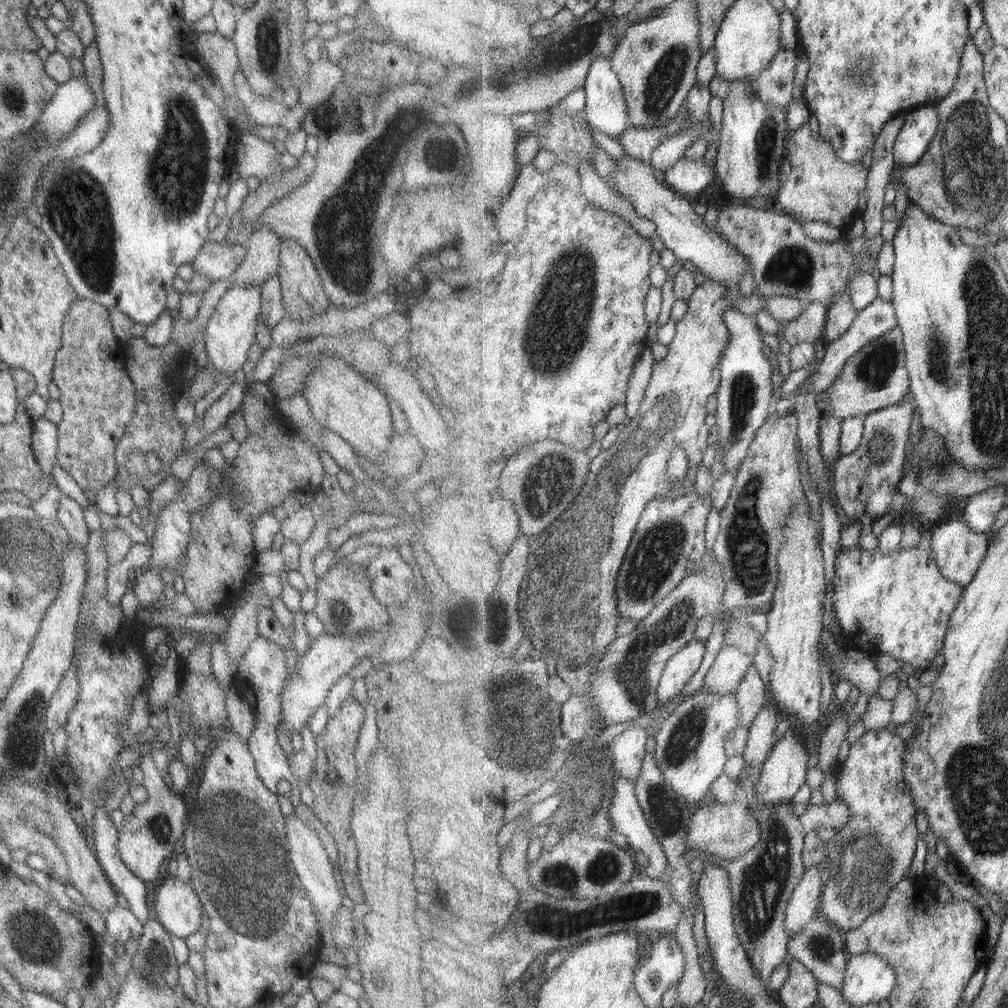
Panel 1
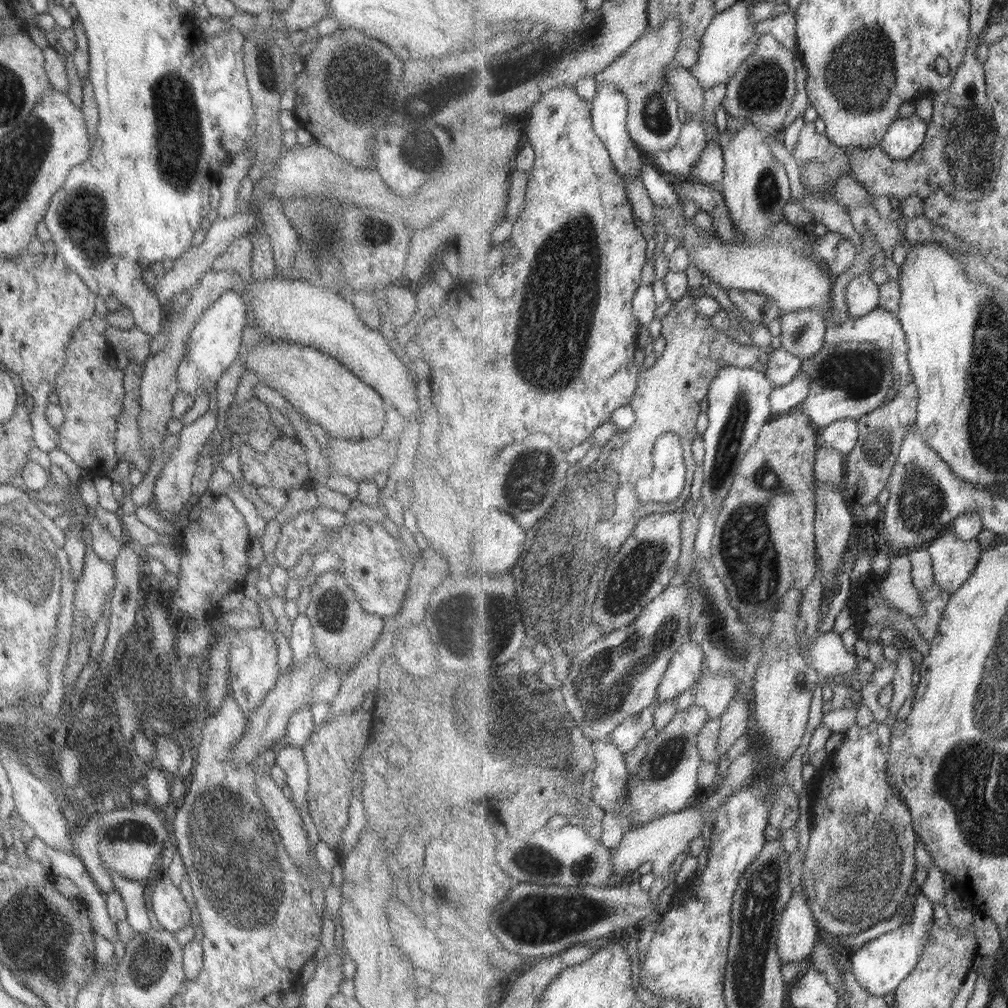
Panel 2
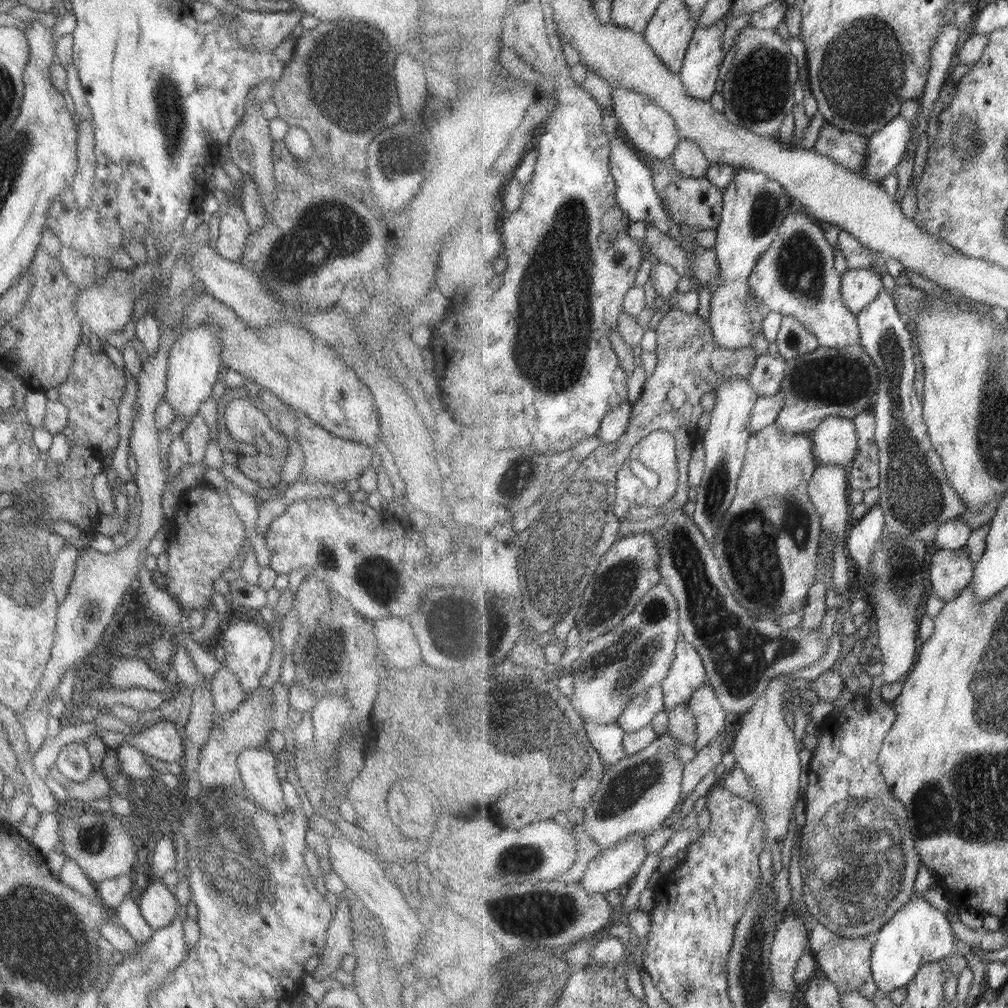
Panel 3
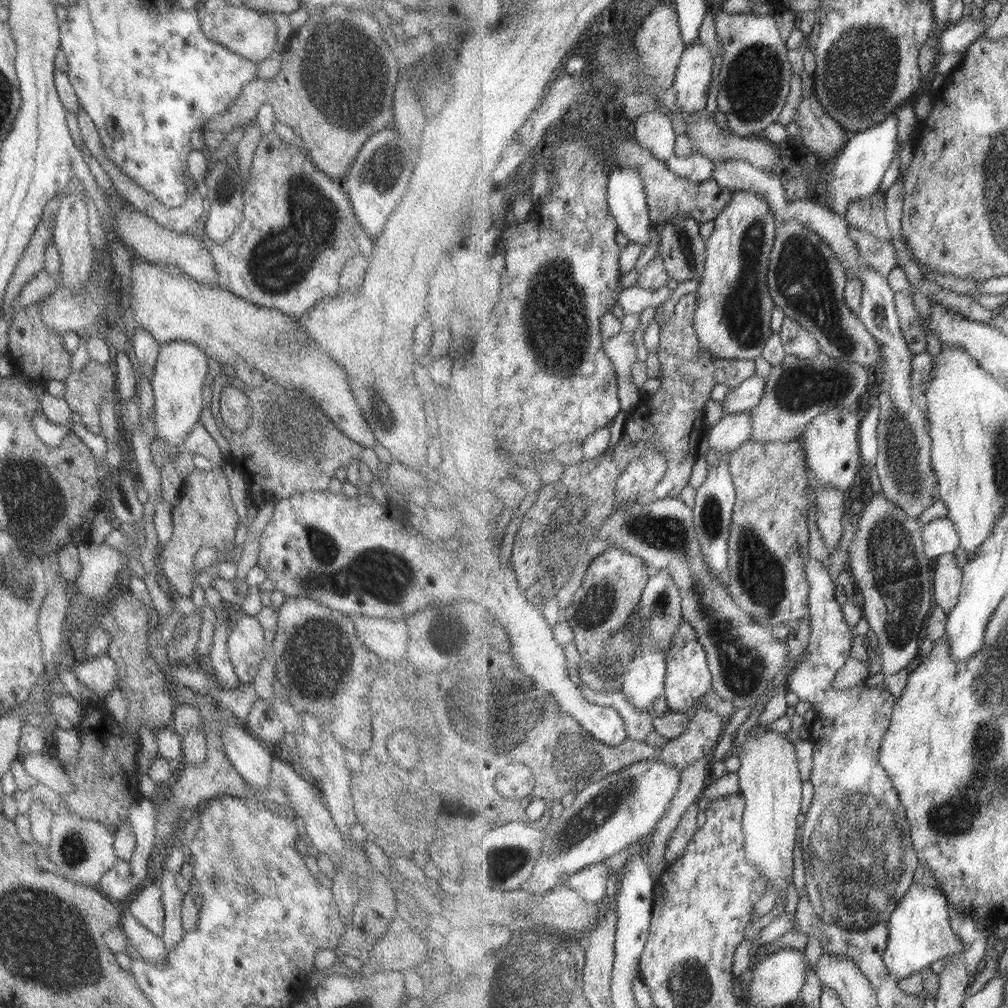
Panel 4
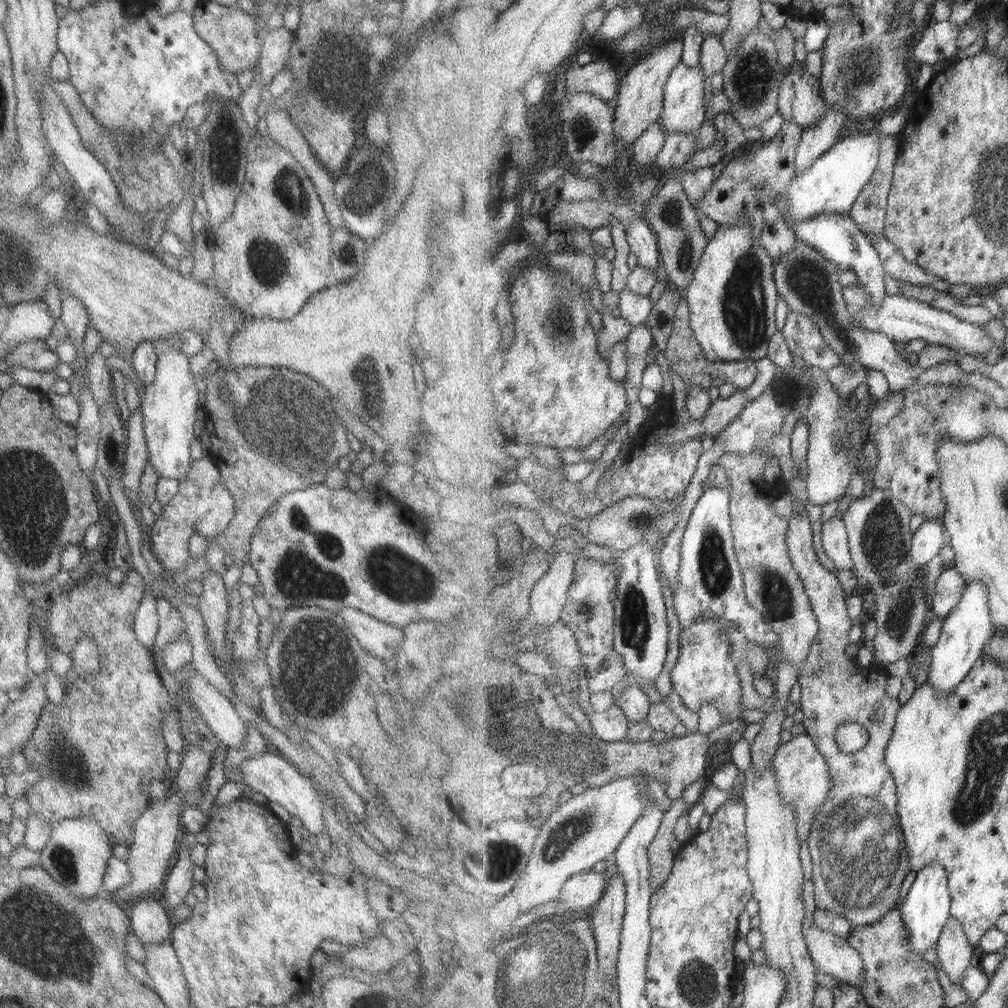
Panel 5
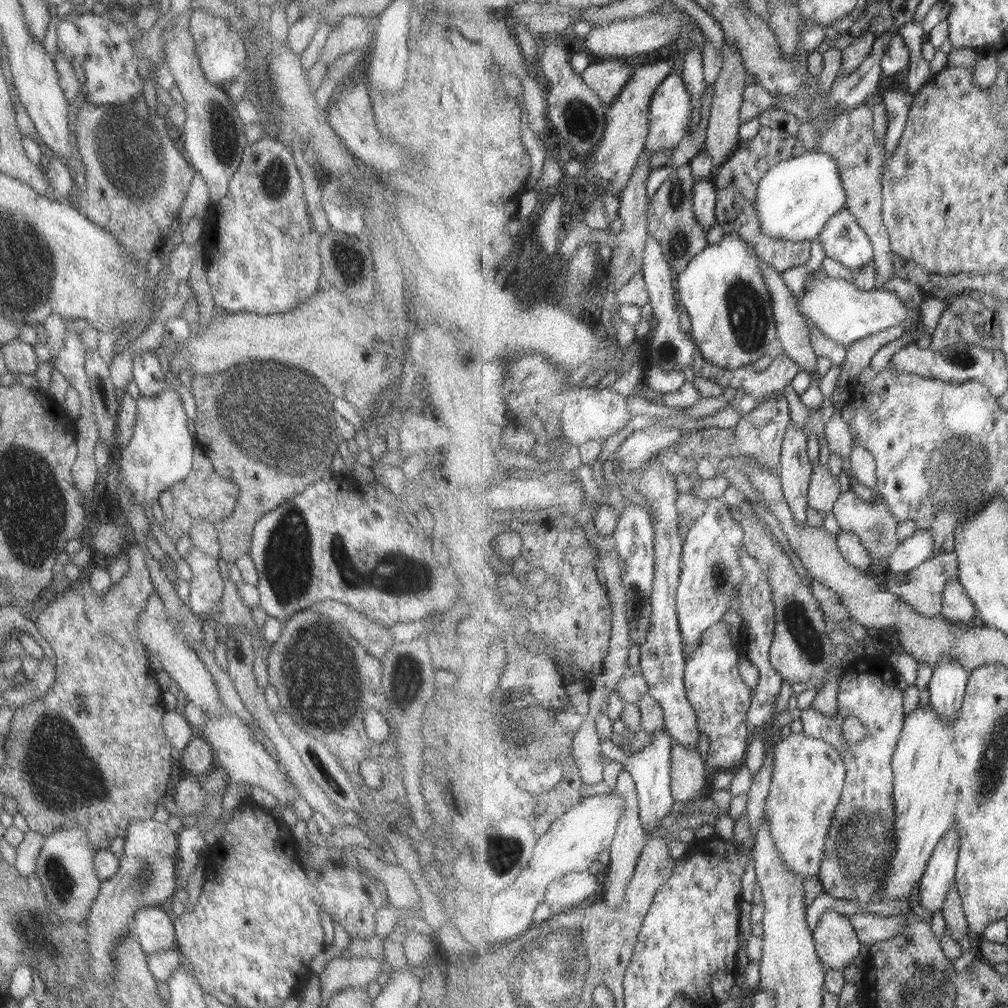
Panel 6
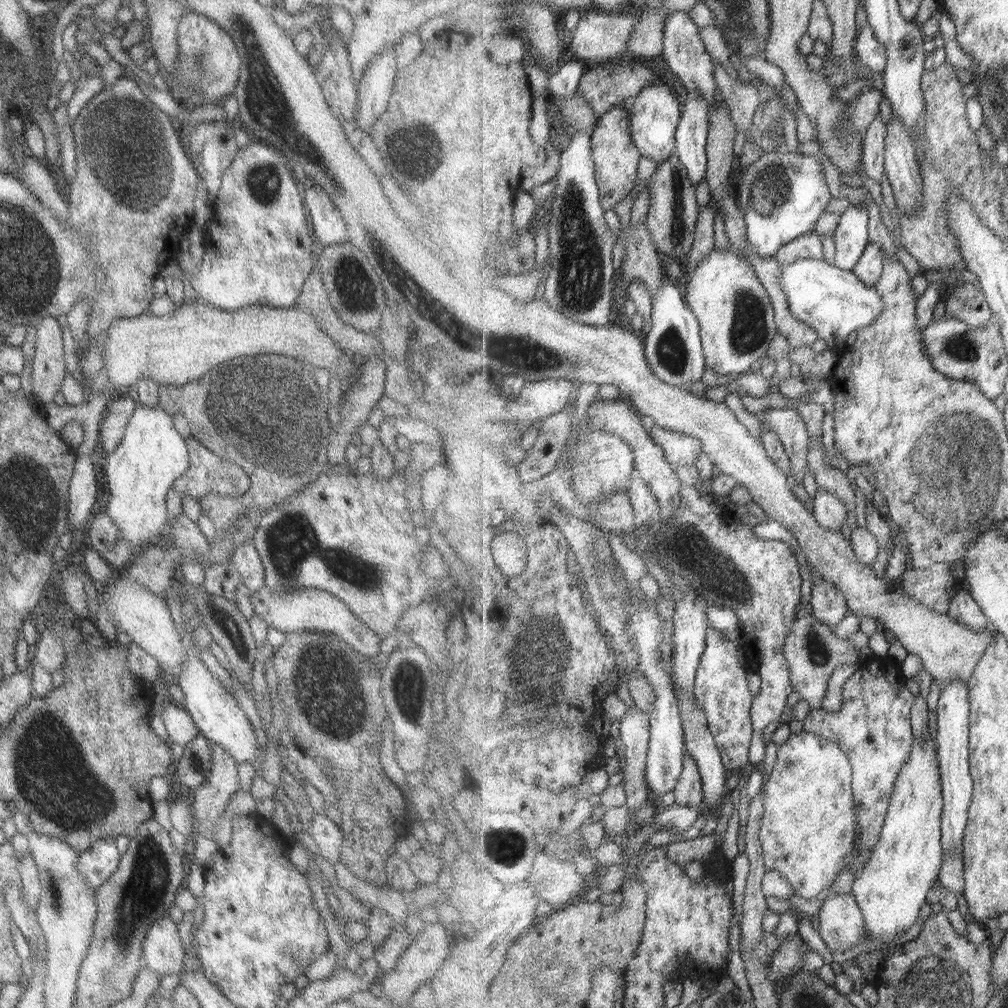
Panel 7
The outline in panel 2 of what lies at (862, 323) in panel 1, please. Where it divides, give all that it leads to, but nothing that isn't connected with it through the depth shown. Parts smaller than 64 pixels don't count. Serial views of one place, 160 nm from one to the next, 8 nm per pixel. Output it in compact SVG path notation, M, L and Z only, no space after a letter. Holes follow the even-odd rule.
M798 375L787 386L776 386L771 395L773 407L773 416L771 418L776 418L789 412L792 408L801 406L806 401L810 388L810 378L805 375Z

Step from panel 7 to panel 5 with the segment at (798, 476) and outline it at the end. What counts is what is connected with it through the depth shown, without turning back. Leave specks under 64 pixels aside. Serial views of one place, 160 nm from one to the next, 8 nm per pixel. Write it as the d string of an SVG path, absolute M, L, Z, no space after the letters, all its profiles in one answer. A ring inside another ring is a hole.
M807 512L789 520L787 546L790 549L791 561L794 562L794 568L798 570L806 585L807 595L811 598L815 617L819 621L817 639L814 640L810 655L798 676L802 690L800 710L804 713L802 724L805 733L813 737L820 753L827 759L832 784L824 805L813 817L815 824L809 840L813 856L812 868L815 868L811 878L815 886L815 908L844 916L853 926L872 925L883 919L889 911L899 908L897 905L901 894L899 890L912 871L911 851L908 850L907 841L904 839L903 824L900 824L899 785L886 763L886 748L894 735L902 702L898 698L891 698L885 692L889 674L885 674L885 684L861 684L863 678L855 676L859 672L851 672L857 670L859 664L849 655L849 648L852 647L851 626L854 622L851 622L849 616L845 590L841 588L839 578L819 562L819 556L813 548L813 528ZM846 722L858 722L869 731L870 736L867 746L851 755L839 748L836 739L838 728Z

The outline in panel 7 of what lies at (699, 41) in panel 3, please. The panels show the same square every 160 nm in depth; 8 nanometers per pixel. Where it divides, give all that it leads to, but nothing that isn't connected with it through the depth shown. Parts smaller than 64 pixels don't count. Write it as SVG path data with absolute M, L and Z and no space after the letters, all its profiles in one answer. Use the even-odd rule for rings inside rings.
M658 82L643 88L643 91L632 100L624 103L630 117L631 136L641 154L655 163L670 159L676 153L676 133L682 120L680 92L675 92L668 83Z

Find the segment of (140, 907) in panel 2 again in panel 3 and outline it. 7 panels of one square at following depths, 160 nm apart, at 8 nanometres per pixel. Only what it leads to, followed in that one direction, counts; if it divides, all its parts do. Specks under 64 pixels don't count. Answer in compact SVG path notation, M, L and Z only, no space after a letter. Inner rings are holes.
M131 895L127 896L119 903L115 909L115 922L127 931L127 934L135 943L145 942L154 931L141 916L137 902Z

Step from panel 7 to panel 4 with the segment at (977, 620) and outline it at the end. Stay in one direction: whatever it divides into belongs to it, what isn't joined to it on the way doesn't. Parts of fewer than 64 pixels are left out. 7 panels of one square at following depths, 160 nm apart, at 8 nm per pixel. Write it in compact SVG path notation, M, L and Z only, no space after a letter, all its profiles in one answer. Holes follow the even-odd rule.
M955 553L939 557L934 561L932 590L935 605L945 612L951 612L959 603L963 591L963 570L958 564Z

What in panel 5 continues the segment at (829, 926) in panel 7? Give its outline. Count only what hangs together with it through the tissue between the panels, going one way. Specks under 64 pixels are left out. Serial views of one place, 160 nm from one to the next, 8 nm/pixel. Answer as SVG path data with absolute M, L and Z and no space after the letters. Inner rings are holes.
M811 879L803 884L803 904L805 904L805 916L803 916L803 932L806 937L806 943L809 945L811 958L818 967L818 971L824 974L830 974L839 984L857 986L863 989L864 980L866 980L866 967L861 953L855 950L847 938L841 938L834 932L825 932L821 930L813 919L815 908L815 886Z

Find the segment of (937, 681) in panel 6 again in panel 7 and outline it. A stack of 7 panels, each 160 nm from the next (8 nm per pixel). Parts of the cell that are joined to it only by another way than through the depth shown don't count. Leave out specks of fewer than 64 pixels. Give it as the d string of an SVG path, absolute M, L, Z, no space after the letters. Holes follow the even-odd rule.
M955 680L953 684L943 688L934 717L934 726L945 800L945 810L942 814L944 857L945 854L963 851L970 806L974 797L974 780L970 765L970 712L970 689L966 684Z

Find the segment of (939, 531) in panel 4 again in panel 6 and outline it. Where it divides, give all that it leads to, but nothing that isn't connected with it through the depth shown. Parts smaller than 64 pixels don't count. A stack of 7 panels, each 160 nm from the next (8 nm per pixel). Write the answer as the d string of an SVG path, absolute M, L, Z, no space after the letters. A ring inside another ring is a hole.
M919 529L902 541L895 555L889 558L887 572L907 572L918 568L937 554L932 531Z

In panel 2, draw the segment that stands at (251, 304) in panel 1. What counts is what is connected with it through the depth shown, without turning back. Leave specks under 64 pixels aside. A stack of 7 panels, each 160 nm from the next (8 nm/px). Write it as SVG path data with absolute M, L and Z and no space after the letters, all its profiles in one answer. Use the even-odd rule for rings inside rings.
M235 291L222 292L202 313L188 332L189 349L176 368L178 390L195 398L203 390L209 396L223 370L237 361L241 345L241 332L248 324L246 306Z

